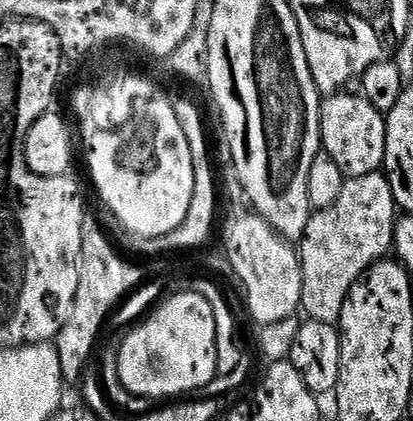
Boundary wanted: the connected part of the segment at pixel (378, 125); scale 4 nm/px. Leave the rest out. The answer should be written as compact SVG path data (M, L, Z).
M348 91L323 98L320 105L320 141L324 144L323 152L343 171L345 178L362 177L377 172L383 166L386 155L386 117L378 112L362 95L351 97Z

